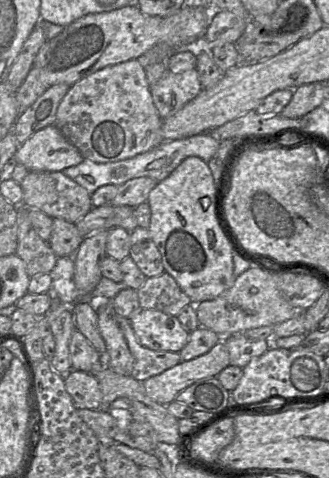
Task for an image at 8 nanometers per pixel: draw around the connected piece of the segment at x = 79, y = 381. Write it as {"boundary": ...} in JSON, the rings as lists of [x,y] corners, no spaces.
{"boundary":[[[71,370],[63,377],[66,391],[77,409],[101,408],[102,392],[94,374]]]}

